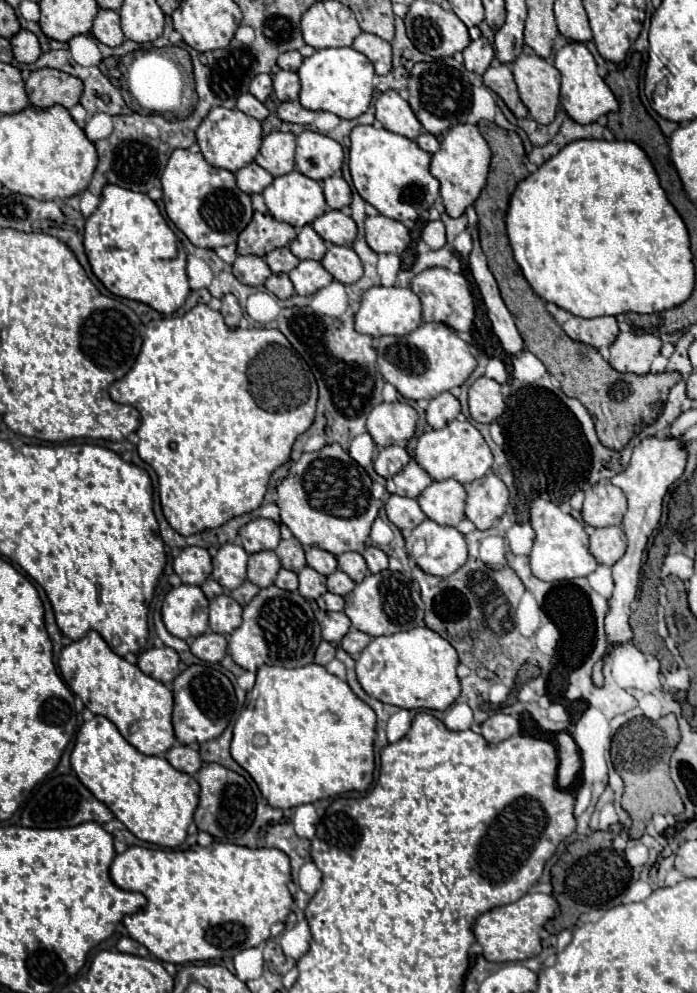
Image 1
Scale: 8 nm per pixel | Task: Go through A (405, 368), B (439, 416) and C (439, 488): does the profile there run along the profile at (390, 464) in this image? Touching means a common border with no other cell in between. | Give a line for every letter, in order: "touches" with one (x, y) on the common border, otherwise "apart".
A: apart
B: apart
C: apart

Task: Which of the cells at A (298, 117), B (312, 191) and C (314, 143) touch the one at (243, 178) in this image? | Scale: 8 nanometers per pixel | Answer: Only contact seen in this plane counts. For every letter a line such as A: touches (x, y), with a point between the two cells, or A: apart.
A: apart
B: touches (267, 186)
C: apart

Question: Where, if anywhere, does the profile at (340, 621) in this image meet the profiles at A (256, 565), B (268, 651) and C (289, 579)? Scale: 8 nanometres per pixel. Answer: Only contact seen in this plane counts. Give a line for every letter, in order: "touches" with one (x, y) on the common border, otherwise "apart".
A: apart
B: touches (320, 631)
C: apart

